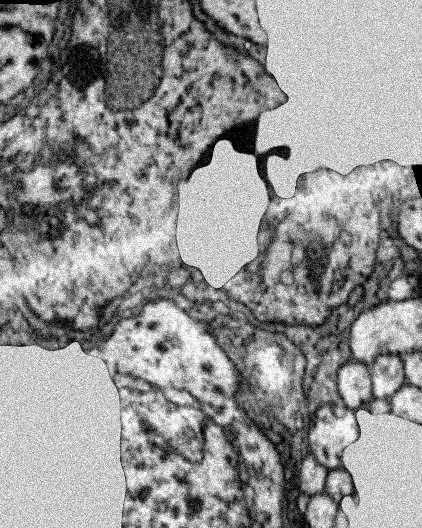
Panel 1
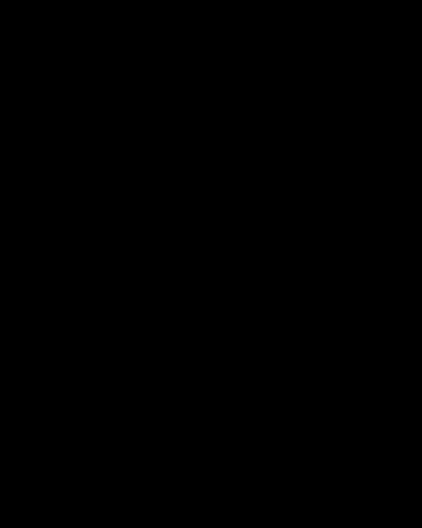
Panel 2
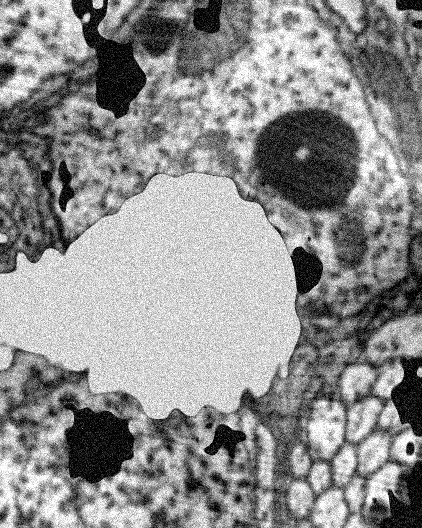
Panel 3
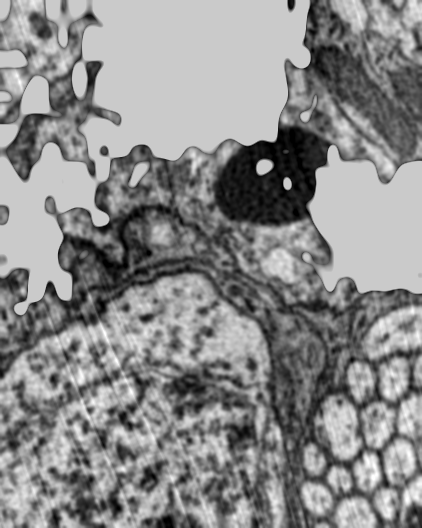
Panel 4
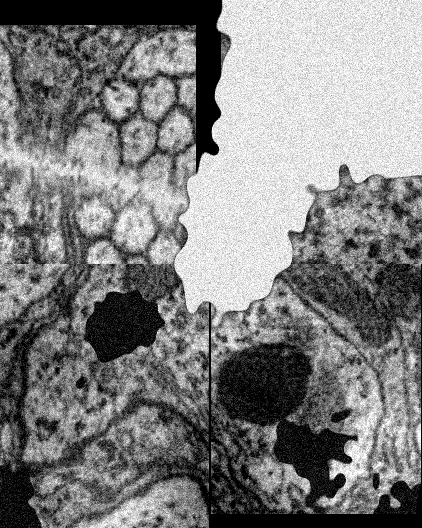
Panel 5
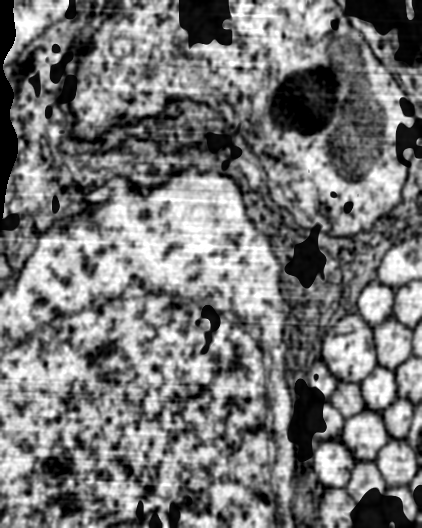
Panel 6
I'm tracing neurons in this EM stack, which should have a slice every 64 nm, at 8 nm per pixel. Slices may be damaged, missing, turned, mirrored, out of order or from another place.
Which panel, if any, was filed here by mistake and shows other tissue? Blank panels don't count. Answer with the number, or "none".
none

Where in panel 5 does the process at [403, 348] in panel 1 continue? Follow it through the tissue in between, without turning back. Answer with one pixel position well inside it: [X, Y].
[177, 53]

